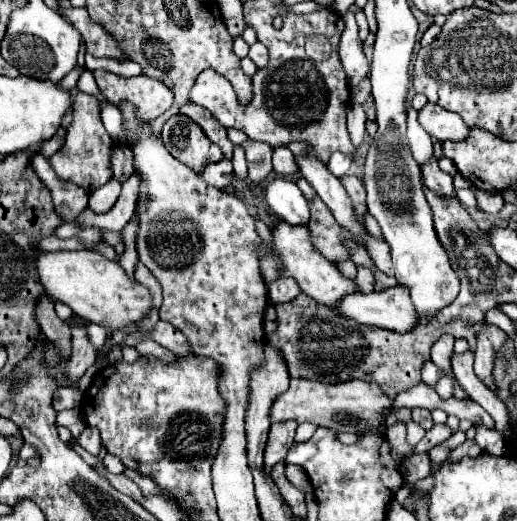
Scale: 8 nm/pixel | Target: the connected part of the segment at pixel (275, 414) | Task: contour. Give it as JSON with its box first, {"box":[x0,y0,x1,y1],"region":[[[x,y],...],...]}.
{"box":[269,379,393,433],"region":[[[291,379],[291,385],[285,393],[281,393],[269,411],[269,421],[309,421],[321,427],[329,427],[333,431],[351,431],[351,433],[363,433],[367,427],[373,425],[383,425],[385,417],[383,411],[387,411],[393,405],[389,397],[381,393],[381,389],[371,381],[345,381],[345,383],[323,383],[323,381],[313,381],[313,379]]]}

